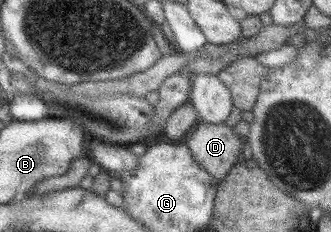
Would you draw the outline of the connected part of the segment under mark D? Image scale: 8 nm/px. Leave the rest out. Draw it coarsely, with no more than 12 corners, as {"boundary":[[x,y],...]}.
{"boundary":[[199,123],[184,141],[194,162],[224,180],[243,139],[224,123]]}

